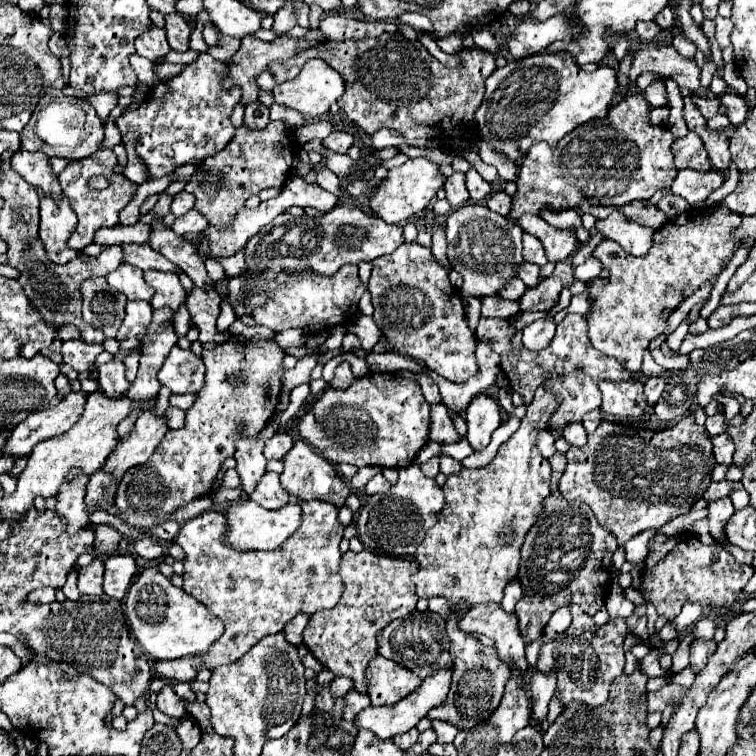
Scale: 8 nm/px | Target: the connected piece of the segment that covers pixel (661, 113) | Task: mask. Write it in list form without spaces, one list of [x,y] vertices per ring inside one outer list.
[[[659,106],[655,110],[649,112],[649,122],[651,126],[665,126],[669,120],[669,108],[667,106]]]

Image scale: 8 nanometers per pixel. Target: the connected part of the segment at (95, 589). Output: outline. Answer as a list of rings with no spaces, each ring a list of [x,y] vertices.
[[[95,558],[89,566],[83,566],[77,570],[79,574],[79,590],[81,594],[101,594],[101,582],[103,582],[103,562]]]

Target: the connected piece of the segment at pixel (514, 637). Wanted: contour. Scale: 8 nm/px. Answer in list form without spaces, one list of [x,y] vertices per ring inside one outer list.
[[[477,604],[471,606],[461,618],[461,630],[485,634],[495,640],[499,658],[507,664],[515,662],[525,674],[529,664],[525,660],[525,642],[519,634],[515,614],[507,614],[499,604]]]

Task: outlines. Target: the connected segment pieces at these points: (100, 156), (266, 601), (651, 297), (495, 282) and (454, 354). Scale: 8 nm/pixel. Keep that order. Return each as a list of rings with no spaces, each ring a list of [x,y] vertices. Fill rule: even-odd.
[[[103,148],[99,152],[95,152],[95,156],[89,156],[87,160],[73,160],[65,166],[65,170],[59,174],[59,182],[63,188],[63,194],[71,200],[77,216],[79,216],[79,224],[75,228],[75,232],[71,234],[71,238],[67,240],[67,246],[73,250],[81,250],[85,246],[89,246],[93,242],[93,236],[99,228],[113,228],[119,224],[119,212],[131,202],[131,198],[137,192],[137,184],[131,182],[129,178],[125,178],[123,174],[115,172],[117,168],[117,156],[111,148]],[[91,176],[107,176],[109,186],[103,190],[95,190],[89,186]]]
[[[301,502],[303,524],[279,548],[263,552],[237,552],[223,544],[223,528],[207,530],[207,526],[225,526],[223,512],[203,512],[185,522],[175,542],[185,552],[183,590],[203,602],[225,624],[225,634],[205,652],[195,658],[157,660],[153,674],[169,682],[191,682],[203,668],[217,668],[239,660],[257,640],[279,632],[295,614],[315,614],[323,608],[333,608],[343,592],[339,576],[339,542],[345,526],[339,522],[339,510],[327,502]]]
[[[723,202],[711,208],[689,208],[687,212],[667,220],[663,228],[655,230],[653,244],[645,256],[631,256],[619,244],[611,240],[603,240],[595,250],[593,258],[597,258],[605,270],[609,270],[609,278],[597,276],[587,282],[587,294],[593,298],[591,310],[585,314],[589,324],[589,340],[593,348],[603,354],[615,356],[627,370],[639,372],[641,370],[641,356],[637,354],[637,342],[645,348],[649,342],[665,332],[665,322],[669,314],[677,308],[679,302],[689,298],[703,282],[715,282],[721,270],[727,266],[731,256],[737,252],[743,240],[735,238],[735,228],[741,224],[741,216],[731,212]]]
[[[467,204],[457,210],[453,210],[447,216],[447,226],[445,226],[445,236],[447,236],[447,258],[451,260],[451,268],[457,270],[463,276],[463,294],[471,296],[497,296],[501,288],[515,278],[515,268],[523,262],[521,256],[521,236],[523,230],[517,224],[511,224],[507,218],[491,212],[483,204]]]
[[[417,242],[413,244],[401,244],[395,252],[381,256],[379,260],[373,262],[373,272],[371,280],[367,284],[373,296],[373,320],[387,338],[387,344],[391,350],[397,354],[409,356],[413,360],[421,360],[427,368],[435,370],[439,376],[453,380],[453,382],[465,382],[471,376],[479,372],[477,358],[475,358],[475,334],[467,326],[465,310],[459,300],[459,290],[451,286],[449,282],[449,270],[443,268],[431,254],[431,250],[419,246]]]

